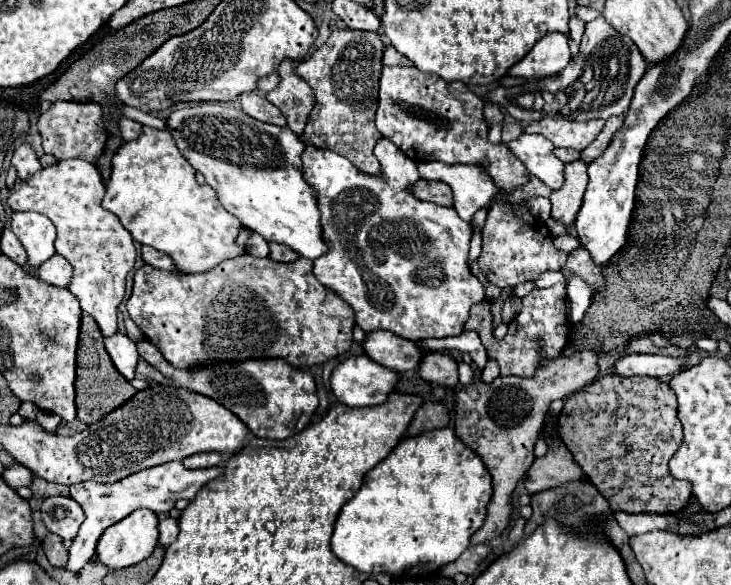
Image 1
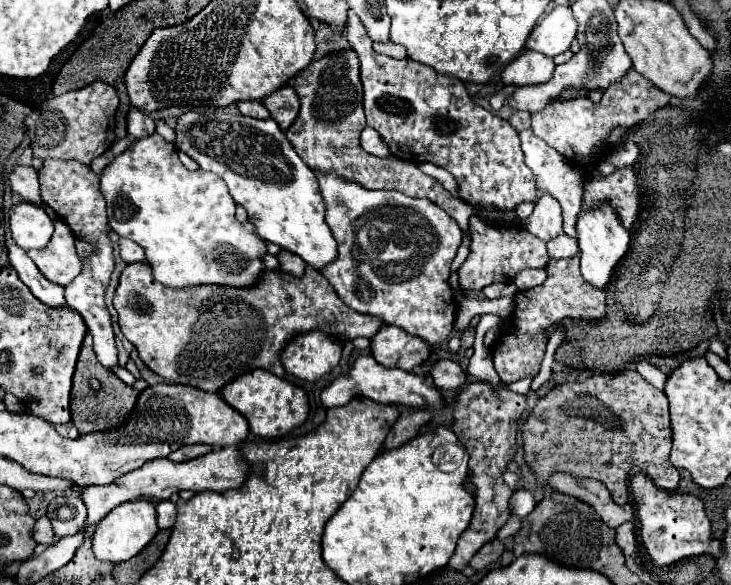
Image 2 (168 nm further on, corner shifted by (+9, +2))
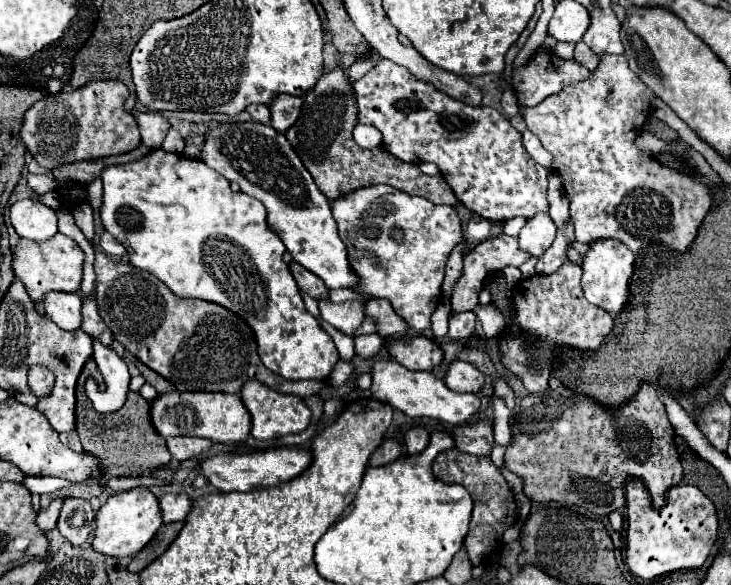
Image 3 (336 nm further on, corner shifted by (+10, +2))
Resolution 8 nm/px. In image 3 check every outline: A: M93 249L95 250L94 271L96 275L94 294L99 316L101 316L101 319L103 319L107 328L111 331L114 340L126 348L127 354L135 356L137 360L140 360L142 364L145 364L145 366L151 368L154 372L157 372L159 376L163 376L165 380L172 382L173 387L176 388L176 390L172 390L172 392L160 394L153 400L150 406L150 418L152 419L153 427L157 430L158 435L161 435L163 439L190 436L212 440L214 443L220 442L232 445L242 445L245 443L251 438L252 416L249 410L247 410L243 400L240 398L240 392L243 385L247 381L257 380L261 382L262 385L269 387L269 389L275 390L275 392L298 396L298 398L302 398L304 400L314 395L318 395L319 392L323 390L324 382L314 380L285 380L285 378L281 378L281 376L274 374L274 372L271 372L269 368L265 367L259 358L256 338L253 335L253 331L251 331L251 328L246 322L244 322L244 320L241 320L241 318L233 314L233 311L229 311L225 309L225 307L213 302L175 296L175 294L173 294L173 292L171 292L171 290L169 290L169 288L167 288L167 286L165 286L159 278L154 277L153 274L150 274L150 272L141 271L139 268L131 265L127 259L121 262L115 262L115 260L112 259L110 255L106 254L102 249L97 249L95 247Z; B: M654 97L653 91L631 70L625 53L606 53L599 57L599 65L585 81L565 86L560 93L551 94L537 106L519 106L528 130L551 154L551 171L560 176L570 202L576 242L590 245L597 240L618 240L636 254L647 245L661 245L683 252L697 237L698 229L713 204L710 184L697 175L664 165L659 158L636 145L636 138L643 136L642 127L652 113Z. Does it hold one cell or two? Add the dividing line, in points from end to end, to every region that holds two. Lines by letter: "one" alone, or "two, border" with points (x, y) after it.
A: two, border (176, 389), (179, 391), (222, 391), (239, 395)
B: one

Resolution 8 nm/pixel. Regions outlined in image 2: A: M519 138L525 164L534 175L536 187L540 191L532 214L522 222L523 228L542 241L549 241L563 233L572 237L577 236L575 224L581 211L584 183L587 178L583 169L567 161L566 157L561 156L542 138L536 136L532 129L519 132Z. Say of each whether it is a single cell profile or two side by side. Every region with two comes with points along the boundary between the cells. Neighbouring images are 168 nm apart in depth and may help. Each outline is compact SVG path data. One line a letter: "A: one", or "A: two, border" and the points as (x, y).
A: two, border (540, 194), (548, 192), (558, 202), (561, 210), (563, 232)

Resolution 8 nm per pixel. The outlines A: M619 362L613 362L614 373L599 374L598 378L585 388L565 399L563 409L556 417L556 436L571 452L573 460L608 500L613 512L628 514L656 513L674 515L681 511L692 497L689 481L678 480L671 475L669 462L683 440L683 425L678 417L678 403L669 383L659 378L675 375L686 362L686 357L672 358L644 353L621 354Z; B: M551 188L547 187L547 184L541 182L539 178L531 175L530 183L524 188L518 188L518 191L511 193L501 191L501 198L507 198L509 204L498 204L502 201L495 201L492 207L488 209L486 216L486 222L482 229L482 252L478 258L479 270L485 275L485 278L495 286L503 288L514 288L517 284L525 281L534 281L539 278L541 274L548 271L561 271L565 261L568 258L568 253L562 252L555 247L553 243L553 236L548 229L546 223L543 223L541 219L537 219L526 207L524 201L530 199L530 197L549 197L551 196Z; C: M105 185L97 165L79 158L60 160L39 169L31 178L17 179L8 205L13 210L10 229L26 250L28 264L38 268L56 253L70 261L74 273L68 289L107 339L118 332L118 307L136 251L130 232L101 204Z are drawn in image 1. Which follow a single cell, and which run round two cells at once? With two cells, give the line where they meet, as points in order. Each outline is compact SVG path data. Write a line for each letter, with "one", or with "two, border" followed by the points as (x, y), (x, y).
A: two, border (614, 373), (625, 376), (635, 374), (650, 375), (658, 379)
B: one
C: two, border (13, 211), (34, 210), (42, 213), (55, 228), (56, 236), (53, 244), (56, 252)

